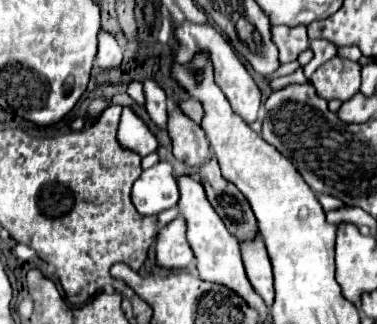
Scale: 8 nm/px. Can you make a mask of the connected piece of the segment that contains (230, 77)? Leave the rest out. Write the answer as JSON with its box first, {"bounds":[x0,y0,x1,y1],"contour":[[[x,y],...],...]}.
{"bounds":[174,22,260,124],"contour":[[[182,22],[178,28],[176,28],[176,40],[178,44],[174,46],[174,56],[180,64],[188,62],[192,58],[194,52],[198,50],[208,50],[210,56],[212,56],[212,64],[214,64],[214,78],[216,78],[216,84],[222,88],[224,96],[228,98],[232,110],[246,122],[246,124],[252,124],[256,120],[256,112],[258,112],[258,106],[260,106],[260,90],[258,86],[254,84],[252,76],[248,74],[248,70],[244,68],[244,64],[240,62],[240,58],[236,56],[234,48],[230,46],[230,42],[220,34],[220,30],[216,30],[214,26],[196,26],[192,22]]]}

